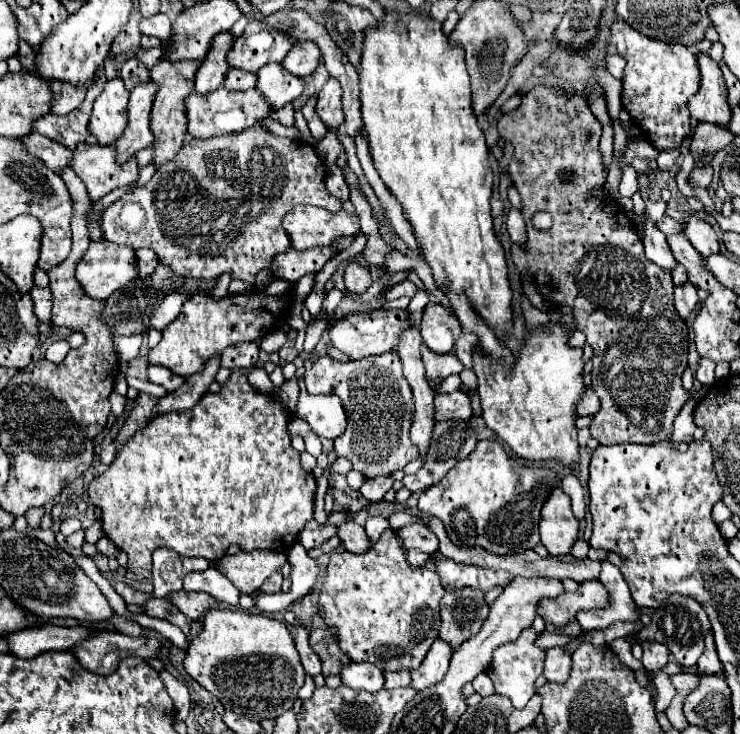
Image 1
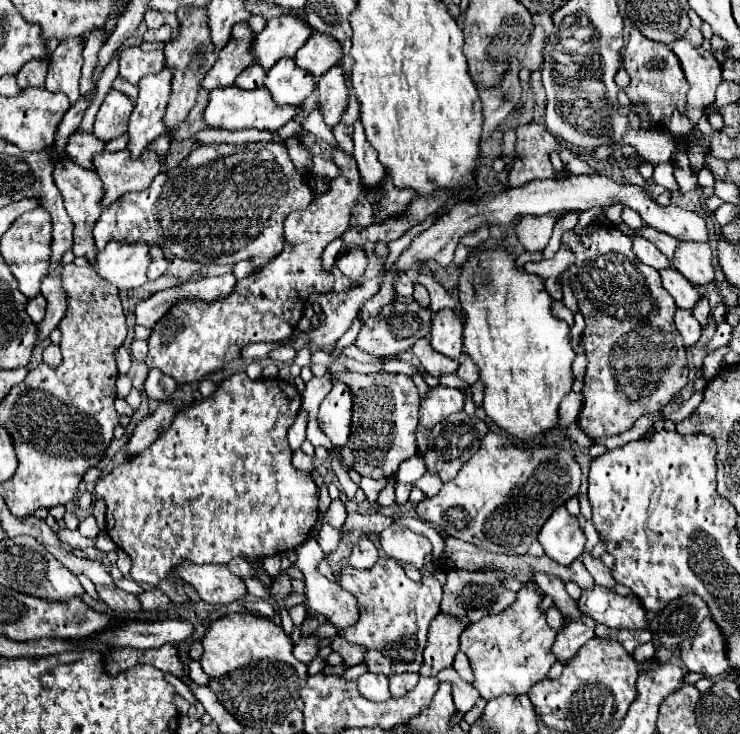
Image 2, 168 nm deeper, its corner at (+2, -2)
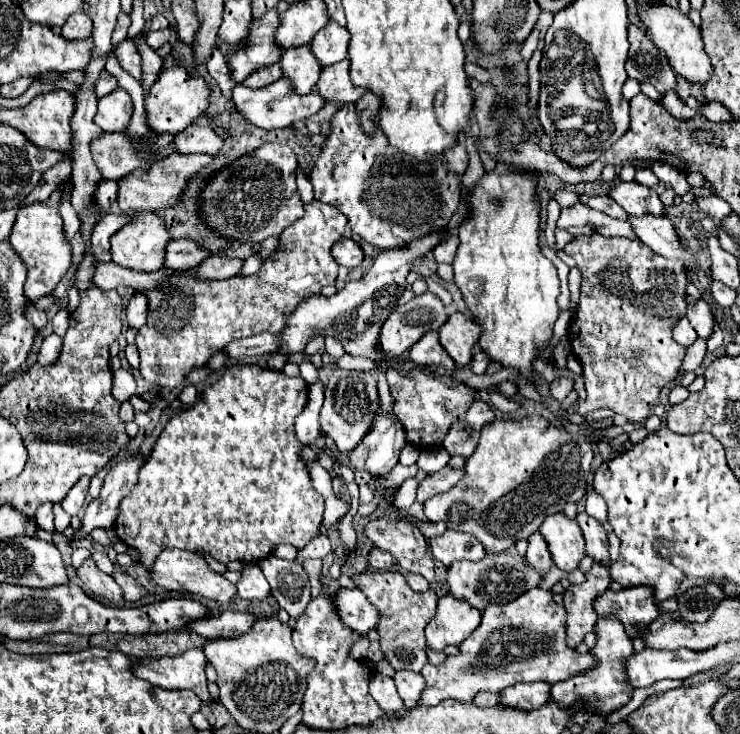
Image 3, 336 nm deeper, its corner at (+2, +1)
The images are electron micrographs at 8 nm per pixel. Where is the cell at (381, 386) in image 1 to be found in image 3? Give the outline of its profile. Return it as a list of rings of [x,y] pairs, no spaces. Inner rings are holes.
[[[377,414],[371,432],[351,452],[353,470],[367,470],[373,476],[385,476],[399,462],[399,452],[405,446],[405,430],[395,418]]]

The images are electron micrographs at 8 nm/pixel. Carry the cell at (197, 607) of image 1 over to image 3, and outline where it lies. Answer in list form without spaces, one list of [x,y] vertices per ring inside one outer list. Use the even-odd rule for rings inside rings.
[[[115,572],[111,576],[119,584],[119,588],[123,590],[123,598],[125,600],[139,600],[143,596],[143,586],[139,586],[131,576],[127,576],[123,572]]]

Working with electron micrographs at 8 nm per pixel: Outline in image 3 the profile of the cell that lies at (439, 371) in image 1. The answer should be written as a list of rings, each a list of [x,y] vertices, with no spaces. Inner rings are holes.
[[[427,332],[411,350],[409,358],[419,364],[419,366],[433,366],[433,368],[443,368],[451,372],[455,368],[455,362],[447,354],[447,350],[439,344],[439,334],[437,332]]]

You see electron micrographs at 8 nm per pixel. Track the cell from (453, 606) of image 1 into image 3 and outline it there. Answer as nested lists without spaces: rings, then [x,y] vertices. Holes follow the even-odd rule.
[[[501,552],[501,554],[487,554],[485,558],[477,562],[461,560],[455,562],[449,568],[449,590],[457,598],[465,598],[471,606],[485,610],[489,600],[495,600],[495,604],[507,604],[515,598],[519,598],[523,592],[529,592],[531,588],[537,588],[543,576],[529,566],[529,562],[519,556],[517,552]]]

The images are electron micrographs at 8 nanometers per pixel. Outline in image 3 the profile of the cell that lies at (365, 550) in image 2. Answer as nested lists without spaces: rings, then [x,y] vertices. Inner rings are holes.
[[[373,548],[369,552],[369,566],[375,568],[375,570],[379,570],[379,572],[387,572],[387,570],[397,568],[399,564],[395,564],[395,558],[391,554],[387,554],[387,552],[379,550],[379,548]]]

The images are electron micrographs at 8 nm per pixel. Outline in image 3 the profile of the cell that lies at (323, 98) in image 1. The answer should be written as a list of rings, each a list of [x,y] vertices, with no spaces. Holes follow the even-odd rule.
[[[341,60],[333,66],[323,66],[321,78],[317,82],[317,92],[327,100],[327,102],[357,102],[363,94],[365,88],[353,86],[349,80],[349,60]]]

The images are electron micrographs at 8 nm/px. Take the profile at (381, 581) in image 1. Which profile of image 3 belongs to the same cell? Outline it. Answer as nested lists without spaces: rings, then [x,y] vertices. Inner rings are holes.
[[[363,572],[357,574],[353,580],[363,586],[363,592],[367,592],[367,600],[371,600],[371,604],[377,606],[381,612],[377,632],[381,636],[381,650],[385,658],[395,670],[421,672],[421,668],[427,664],[423,628],[435,614],[437,594],[433,590],[421,594],[413,592],[399,572]]]

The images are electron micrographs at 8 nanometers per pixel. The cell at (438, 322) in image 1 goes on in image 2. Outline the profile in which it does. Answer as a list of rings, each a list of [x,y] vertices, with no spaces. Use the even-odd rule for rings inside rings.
[[[441,309],[431,319],[431,347],[445,357],[459,359],[463,351],[463,323],[453,309]]]

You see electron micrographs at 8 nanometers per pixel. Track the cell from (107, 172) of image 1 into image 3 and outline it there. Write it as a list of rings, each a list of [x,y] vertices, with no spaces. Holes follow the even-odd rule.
[[[173,154],[165,160],[153,162],[149,170],[135,170],[123,180],[119,180],[119,198],[117,206],[121,212],[135,212],[135,210],[163,210],[163,208],[173,208],[179,204],[183,190],[187,188],[191,178],[197,178],[199,170],[209,166],[213,162],[213,156],[209,154]]]

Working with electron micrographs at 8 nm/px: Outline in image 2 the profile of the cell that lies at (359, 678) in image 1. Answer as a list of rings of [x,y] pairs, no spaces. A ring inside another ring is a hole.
[[[363,673],[357,679],[357,687],[359,687],[359,693],[369,701],[387,701],[391,697],[389,681],[387,681],[385,675]]]

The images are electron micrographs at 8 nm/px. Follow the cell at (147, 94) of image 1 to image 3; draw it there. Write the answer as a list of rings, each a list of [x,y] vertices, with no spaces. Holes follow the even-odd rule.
[[[167,66],[159,74],[159,80],[153,84],[149,96],[145,98],[145,110],[151,128],[157,134],[179,134],[183,128],[187,128],[195,118],[205,114],[209,108],[209,94],[211,86],[201,76],[189,76],[189,72],[183,66]]]

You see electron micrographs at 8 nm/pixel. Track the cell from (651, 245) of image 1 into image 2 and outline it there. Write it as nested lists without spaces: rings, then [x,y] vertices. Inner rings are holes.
[[[671,265],[667,269],[659,269],[659,273],[661,273],[663,287],[675,299],[677,307],[693,309],[693,305],[699,301],[697,289],[687,279],[683,279],[683,275],[679,275],[679,271],[675,271],[675,267],[671,267]]]

